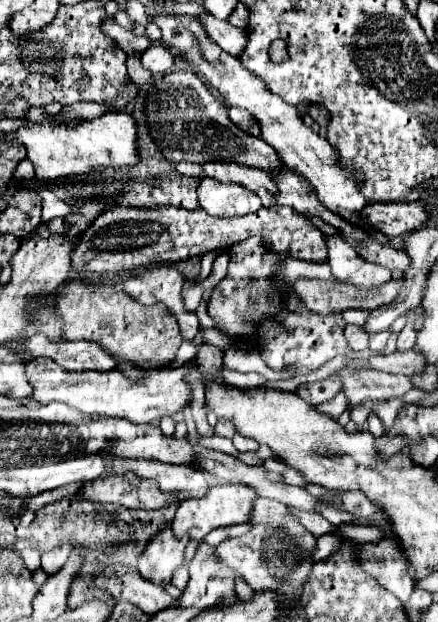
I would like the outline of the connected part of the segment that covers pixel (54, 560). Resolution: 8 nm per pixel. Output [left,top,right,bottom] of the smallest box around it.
[41,541,73,573]

